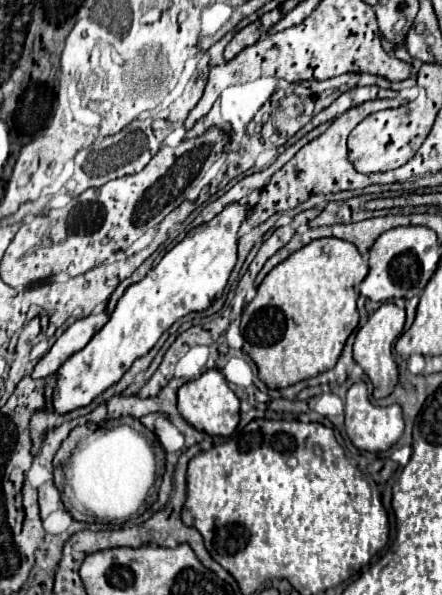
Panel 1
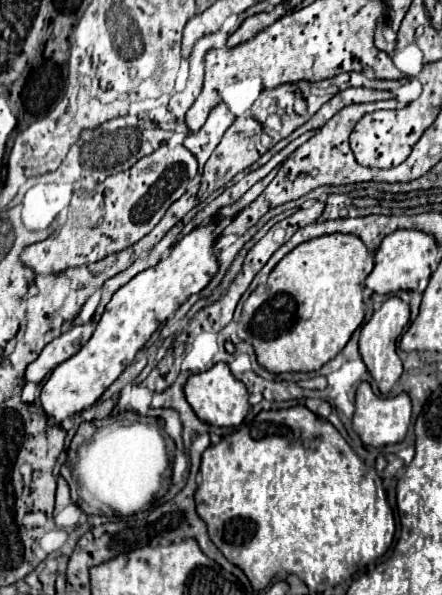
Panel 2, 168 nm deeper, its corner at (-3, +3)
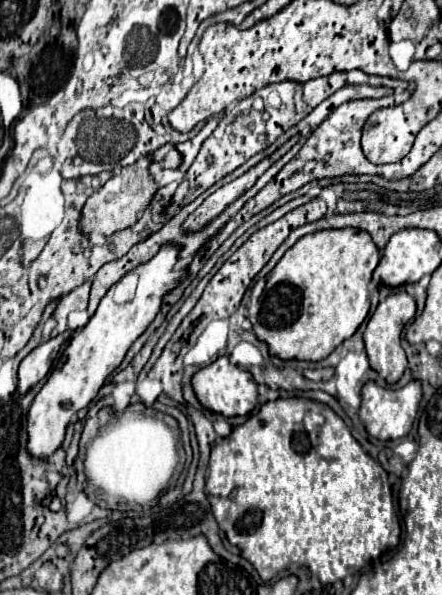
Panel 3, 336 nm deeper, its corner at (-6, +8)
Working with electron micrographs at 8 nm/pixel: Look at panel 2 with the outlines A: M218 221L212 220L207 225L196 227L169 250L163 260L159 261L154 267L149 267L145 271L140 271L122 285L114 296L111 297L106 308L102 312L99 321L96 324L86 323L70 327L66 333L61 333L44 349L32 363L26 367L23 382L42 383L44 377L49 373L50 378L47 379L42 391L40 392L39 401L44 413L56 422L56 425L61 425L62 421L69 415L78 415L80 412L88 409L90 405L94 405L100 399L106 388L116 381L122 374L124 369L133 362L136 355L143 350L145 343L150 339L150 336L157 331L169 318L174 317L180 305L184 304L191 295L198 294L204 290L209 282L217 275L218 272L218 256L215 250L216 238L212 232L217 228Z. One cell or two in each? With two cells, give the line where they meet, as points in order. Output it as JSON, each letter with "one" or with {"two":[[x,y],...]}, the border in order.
{"A":{"two":[[94,324],[93,330],[85,343],[76,352],[62,360],[51,372]]}}

